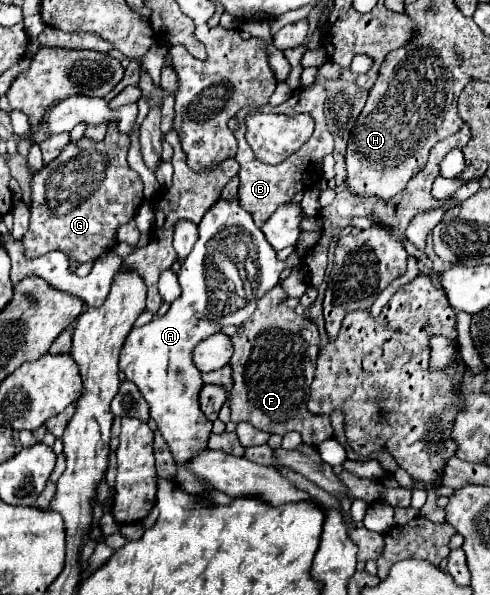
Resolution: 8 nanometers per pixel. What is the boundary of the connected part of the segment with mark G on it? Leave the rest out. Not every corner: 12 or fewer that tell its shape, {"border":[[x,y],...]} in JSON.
{"border":[[127,134],[82,138],[32,178],[28,256],[74,272],[140,208]]}

